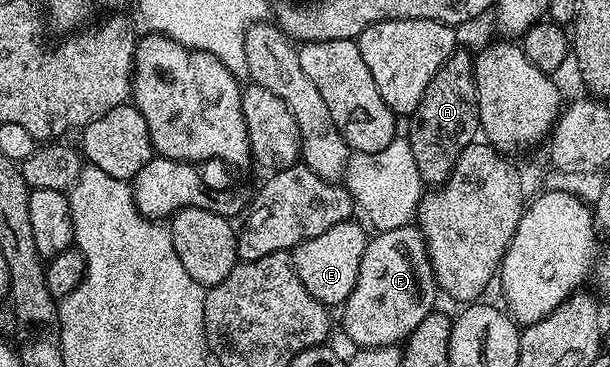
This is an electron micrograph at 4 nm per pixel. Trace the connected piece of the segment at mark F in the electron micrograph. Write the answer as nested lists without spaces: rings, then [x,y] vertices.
[[[409,225],[373,234],[366,245],[366,253],[362,253],[362,265],[358,265],[354,293],[350,293],[348,300],[342,304],[344,331],[357,348],[403,344],[408,334],[422,322],[422,317],[426,317],[437,306],[436,295],[436,278],[428,260],[428,246],[419,226]]]

